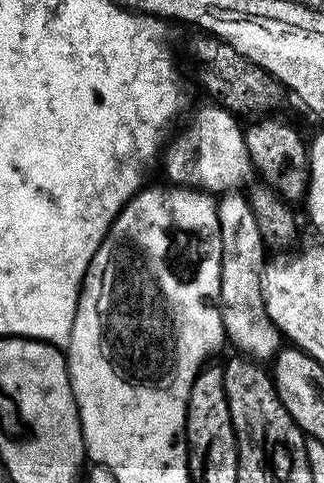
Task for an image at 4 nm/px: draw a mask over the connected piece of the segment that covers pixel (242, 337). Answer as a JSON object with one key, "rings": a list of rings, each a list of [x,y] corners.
{"rings":[[[242,197],[241,212],[235,212],[233,218],[219,214],[223,244],[223,270],[221,282],[221,319],[226,339],[240,349],[240,353],[256,361],[272,361],[283,346],[283,335],[274,324],[266,309],[264,293],[264,272],[267,265],[265,245],[259,236],[253,209],[248,199]]]}

